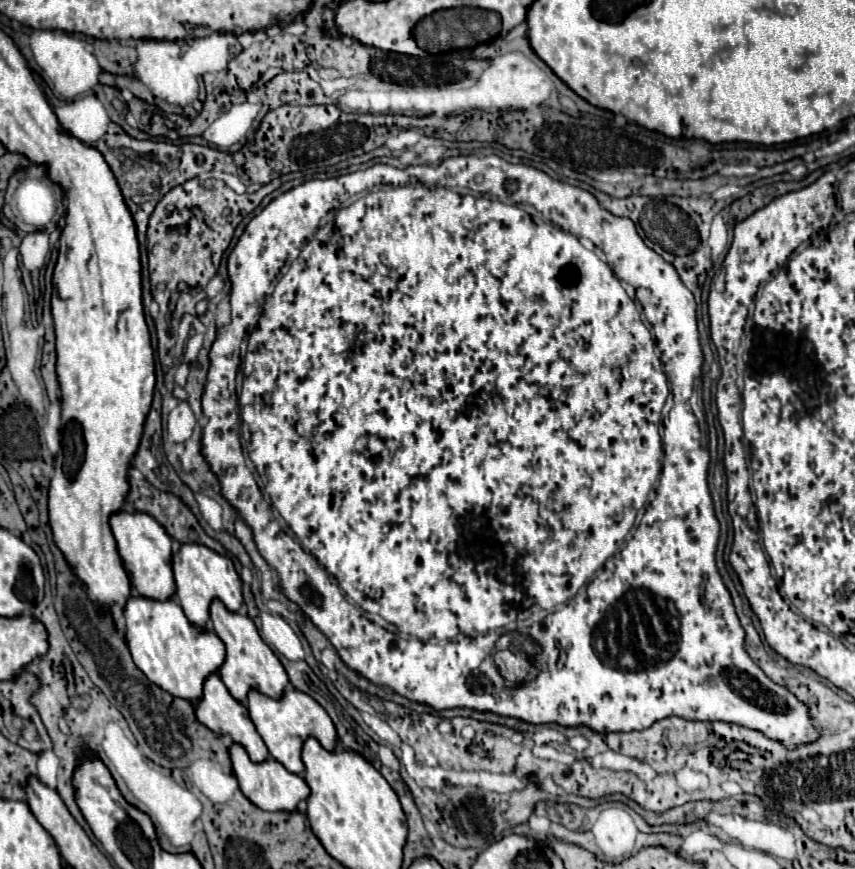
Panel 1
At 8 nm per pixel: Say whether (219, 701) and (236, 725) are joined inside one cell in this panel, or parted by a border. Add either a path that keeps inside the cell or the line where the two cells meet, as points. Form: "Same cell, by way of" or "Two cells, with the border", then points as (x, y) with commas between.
Same cell, by way of (230, 714)

